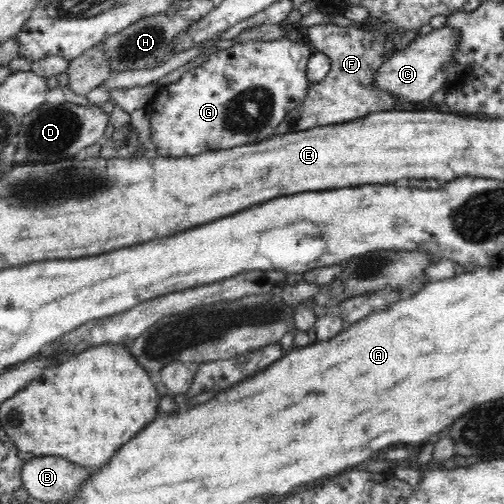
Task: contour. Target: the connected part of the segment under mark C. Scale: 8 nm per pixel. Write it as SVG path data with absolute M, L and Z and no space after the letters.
M449 26L434 29L426 35L419 34L404 49L396 51L380 65L373 76L373 84L382 92L397 96L400 101L424 102L430 99L434 92L443 88L447 77L445 68L449 67L453 61L458 41L459 34Z

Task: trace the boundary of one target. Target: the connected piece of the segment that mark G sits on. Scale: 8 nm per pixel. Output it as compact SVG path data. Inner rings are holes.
M287 38L274 40L246 40L234 43L224 50L212 53L208 60L186 71L181 78L158 89L146 105L150 116L150 138L156 147L157 157L192 157L210 151L224 151L242 144L256 144L276 135L276 128L286 113L304 102L310 79L306 75L312 52L304 42L300 44ZM226 80L233 82L229 87Z

